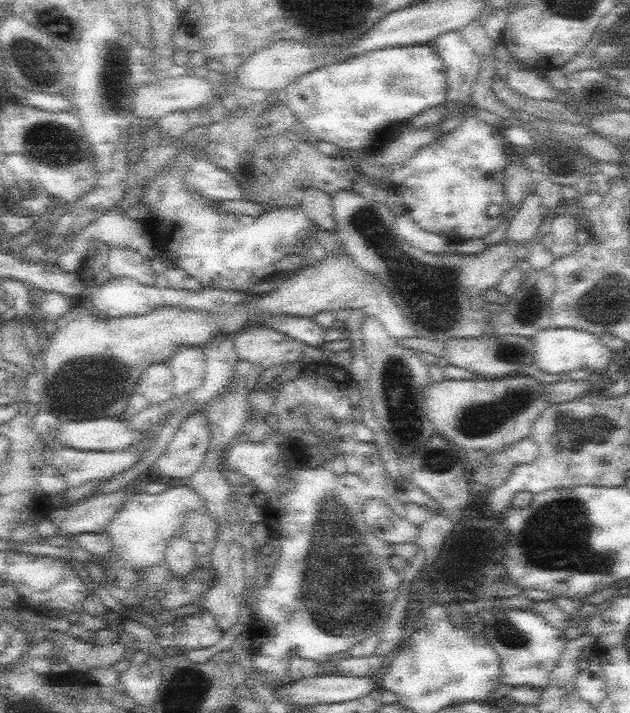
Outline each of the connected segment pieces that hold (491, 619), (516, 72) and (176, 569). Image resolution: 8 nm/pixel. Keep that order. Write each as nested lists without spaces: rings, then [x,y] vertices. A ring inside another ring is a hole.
[[[493,604],[493,608],[481,612],[483,622],[483,638],[485,644],[491,646],[501,658],[501,682],[509,686],[531,686],[537,690],[547,688],[551,670],[557,666],[559,656],[569,642],[563,630],[553,628],[543,616],[531,610],[509,610]]]
[[[513,68],[507,72],[507,76],[501,78],[513,92],[521,94],[523,100],[553,100],[557,96],[557,90],[551,88],[549,78],[543,76],[543,72],[537,70],[521,70]]]
[[[173,536],[163,548],[163,552],[171,574],[177,574],[177,576],[191,574],[199,560],[199,556],[193,552],[193,542],[189,542],[183,536]]]

